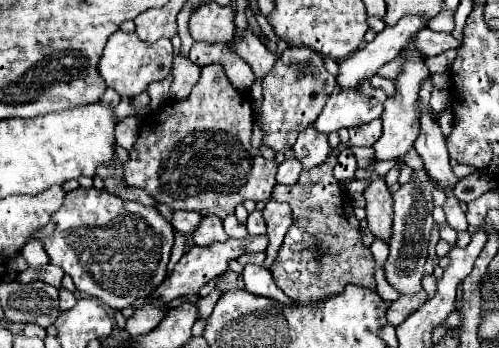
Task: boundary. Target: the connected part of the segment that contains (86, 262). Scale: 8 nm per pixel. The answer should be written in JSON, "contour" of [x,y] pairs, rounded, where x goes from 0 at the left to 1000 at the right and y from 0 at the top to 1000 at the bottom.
{"contour":[[[154,540],[146,552],[134,552],[126,592],[106,609],[98,644],[90,644],[66,678],[90,701],[102,753],[122,764],[146,799],[150,828],[158,839],[198,856],[226,891],[246,891],[271,862],[303,851],[307,833],[331,805],[351,667],[343,644],[307,592],[259,580],[210,546],[198,552],[194,540]]]}

